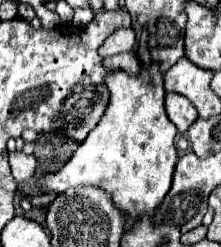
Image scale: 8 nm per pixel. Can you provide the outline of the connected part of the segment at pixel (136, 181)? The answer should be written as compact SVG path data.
M143 30L137 48L141 70L137 76L117 70L105 76L109 104L99 126L95 126L85 142L79 144L73 158L55 174L45 174L35 182L37 192L65 192L73 186L99 186L111 194L119 210L127 214L125 230L143 214L153 214L163 196L171 188L173 170L177 164L175 124L165 114L165 88L159 64L149 58L147 30Z

